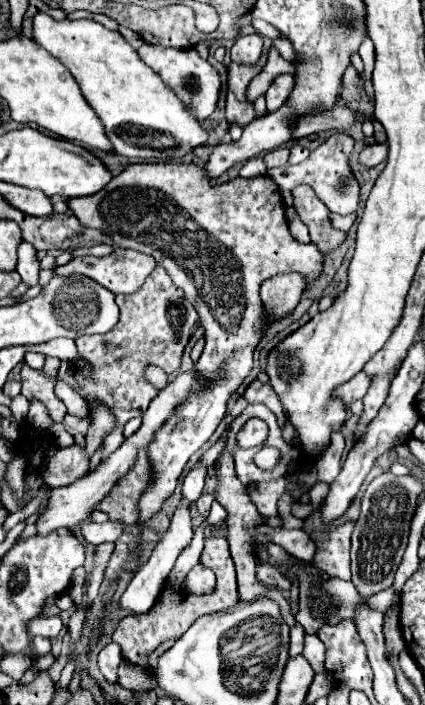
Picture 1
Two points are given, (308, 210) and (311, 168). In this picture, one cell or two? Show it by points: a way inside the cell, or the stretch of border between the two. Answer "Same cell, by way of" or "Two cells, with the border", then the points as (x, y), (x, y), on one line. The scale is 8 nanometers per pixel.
Two cells, with the border (291, 190), (302, 185), (311, 187), (312, 191), (315, 191), (317, 198), (327, 206), (330, 213)

